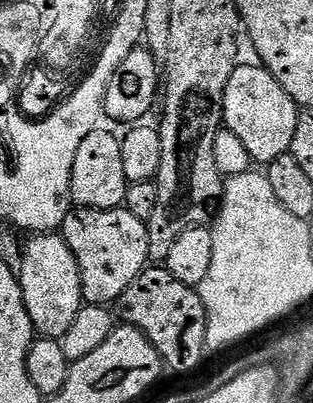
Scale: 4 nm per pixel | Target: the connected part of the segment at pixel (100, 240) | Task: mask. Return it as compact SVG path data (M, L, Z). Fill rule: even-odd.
M74 206L60 231L63 240L72 248L76 264L80 264L82 297L89 305L109 307L117 303L128 284L136 280L151 261L148 228L125 208L97 210L87 206Z

